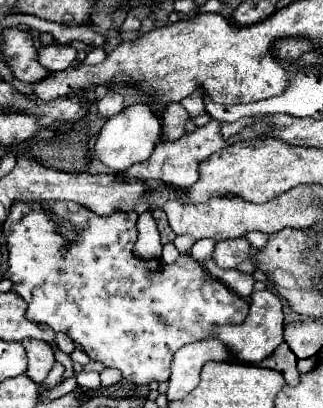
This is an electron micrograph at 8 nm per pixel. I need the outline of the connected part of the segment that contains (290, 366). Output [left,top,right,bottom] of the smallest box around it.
[256,343,300,385]

